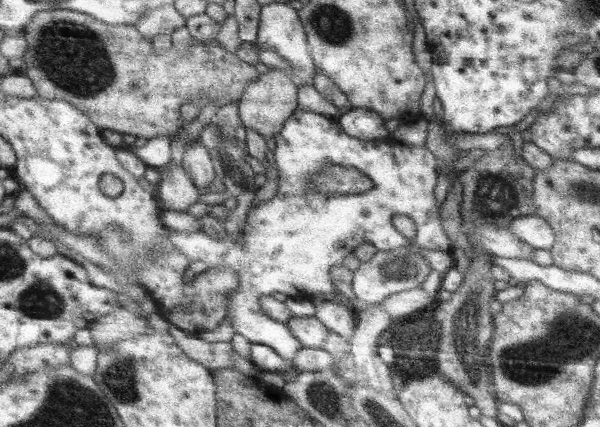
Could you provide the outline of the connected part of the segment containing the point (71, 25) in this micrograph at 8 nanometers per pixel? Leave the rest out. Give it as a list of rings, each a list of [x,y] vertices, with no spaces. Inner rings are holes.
[[[76,10],[38,12],[26,26],[24,34],[29,49],[21,70],[35,83],[39,96],[49,100],[67,100],[81,108],[99,128],[109,128],[136,138],[151,140],[159,134],[172,138],[184,126],[181,108],[185,104],[195,102],[203,110],[210,102],[219,107],[240,102],[249,84],[261,76],[254,64],[225,50],[219,40],[201,41],[193,37],[189,51],[179,51],[171,46],[167,51],[157,53],[152,39],[141,33],[136,25],[110,25]]]

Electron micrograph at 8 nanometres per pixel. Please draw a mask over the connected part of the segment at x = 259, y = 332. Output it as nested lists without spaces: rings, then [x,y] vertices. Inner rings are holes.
[[[301,109],[297,110],[296,113],[289,118],[287,123],[285,123],[283,131],[277,135],[275,138],[276,148],[274,150],[273,155],[271,156],[271,161],[274,165],[276,165],[278,169],[278,174],[280,175],[280,183],[278,187],[277,194],[269,200],[265,200],[259,202],[257,205],[253,205],[249,208],[246,213],[245,222],[242,230],[241,241],[235,240],[235,238],[231,237],[213,237],[213,235],[209,235],[205,231],[197,231],[193,233],[187,233],[187,231],[176,231],[167,229],[167,236],[169,236],[169,240],[171,240],[171,244],[173,244],[173,250],[177,250],[177,252],[181,252],[181,254],[185,254],[191,262],[203,262],[207,266],[207,270],[211,271],[212,269],[232,269],[239,276],[238,288],[228,296],[228,321],[231,322],[232,327],[234,327],[235,332],[239,335],[242,335],[246,338],[251,344],[253,343],[262,343],[266,346],[271,346],[282,358],[286,360],[291,360],[295,362],[295,358],[297,352],[302,350],[304,345],[292,334],[289,327],[286,324],[278,322],[273,318],[270,318],[264,312],[263,306],[260,304],[260,299],[263,296],[274,295],[275,293],[282,293],[288,297],[301,297],[301,296],[317,296],[321,295],[337,295],[338,290],[333,283],[332,278],[332,269],[333,266],[342,265],[341,262],[349,256],[352,252],[355,252],[355,248],[359,248],[361,244],[365,244],[365,242],[369,242],[373,246],[375,246],[379,251],[380,250],[395,250],[399,247],[409,247],[411,244],[411,240],[407,238],[407,236],[403,236],[397,228],[395,228],[395,224],[393,224],[393,218],[397,216],[397,214],[404,214],[411,219],[414,220],[415,225],[417,227],[417,235],[415,241],[421,248],[427,248],[427,250],[438,250],[438,251],[451,251],[452,250],[452,242],[451,238],[447,236],[447,232],[445,232],[445,228],[443,228],[443,224],[441,224],[441,203],[437,207],[437,198],[435,198],[435,186],[437,186],[437,182],[439,182],[439,164],[440,160],[437,159],[437,156],[427,148],[427,146],[415,146],[415,145],[407,145],[397,140],[394,140],[392,137],[385,137],[384,139],[370,140],[366,141],[365,139],[355,138],[353,135],[347,134],[344,130],[344,127],[339,123],[339,119],[331,118],[328,115],[325,116],[323,114],[319,114],[317,112],[312,111],[301,111]],[[331,165],[341,165],[343,167],[353,167],[357,170],[361,170],[362,173],[371,177],[371,180],[374,182],[374,187],[371,190],[367,190],[367,192],[361,192],[361,194],[339,194],[337,196],[327,196],[325,192],[319,192],[319,186],[315,184],[315,175],[317,173],[321,173],[323,169],[329,170]]]

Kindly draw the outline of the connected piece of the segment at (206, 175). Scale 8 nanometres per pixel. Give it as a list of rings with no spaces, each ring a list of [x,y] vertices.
[[[200,140],[185,151],[184,167],[200,192],[209,192],[209,185],[218,177],[211,153]]]

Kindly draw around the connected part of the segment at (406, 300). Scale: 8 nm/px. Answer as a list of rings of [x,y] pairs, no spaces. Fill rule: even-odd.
[[[418,287],[414,290],[407,290],[392,296],[389,296],[378,306],[393,319],[405,318],[413,312],[420,312],[423,308],[433,305],[436,298],[429,296],[423,288]]]

